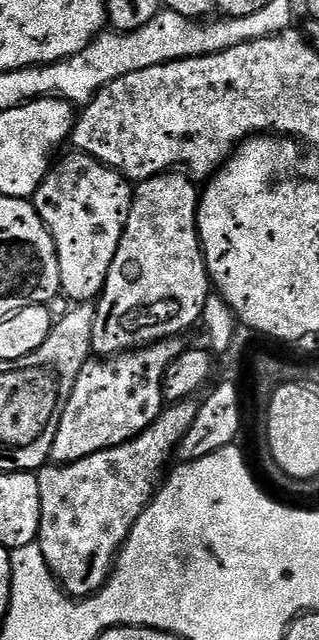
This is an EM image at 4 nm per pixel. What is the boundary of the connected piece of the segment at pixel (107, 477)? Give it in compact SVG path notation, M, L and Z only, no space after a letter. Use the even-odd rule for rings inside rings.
M195 397L170 402L162 415L132 441L68 465L48 463L38 470L41 523L37 544L49 571L70 597L89 597L107 582L119 550L154 499L172 464L171 457L173 461L173 454L193 427L199 406Z

